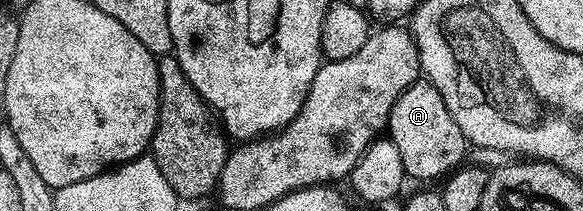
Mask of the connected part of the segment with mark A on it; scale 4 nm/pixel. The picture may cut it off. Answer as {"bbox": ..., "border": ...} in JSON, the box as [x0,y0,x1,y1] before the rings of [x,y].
{"bbox":[388,81,468,179],"border":[[[425,81],[413,83],[392,105],[388,137],[400,149],[400,161],[404,161],[407,176],[413,179],[438,179],[449,176],[467,158],[468,144],[460,125],[452,121],[444,97]]]}

